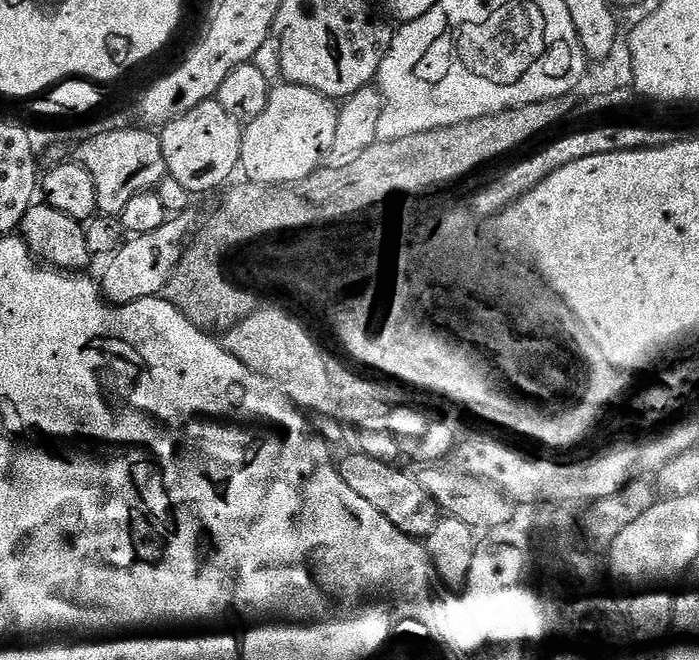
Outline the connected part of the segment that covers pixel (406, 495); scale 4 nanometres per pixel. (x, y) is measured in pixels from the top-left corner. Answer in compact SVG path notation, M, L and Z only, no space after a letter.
M353 451L353 456L348 456L339 461L338 467L342 474L342 482L356 491L361 498L366 498L382 518L394 522L402 534L417 538L427 538L430 530L438 526L442 515L438 502L426 492L422 486L419 475L403 472L396 464L378 462L378 458L370 458L365 452Z

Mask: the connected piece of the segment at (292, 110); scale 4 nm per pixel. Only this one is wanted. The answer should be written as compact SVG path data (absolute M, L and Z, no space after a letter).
M280 82L273 87L270 94L270 102L266 106L266 110L262 110L262 114L258 114L258 118L247 121L246 127L243 129L240 137L240 168L245 172L247 179L254 184L285 184L286 182L298 182L302 178L309 176L311 172L315 172L317 168L325 163L330 146L334 146L334 134L338 131L338 108L329 97L323 96L320 92L315 92L313 88L306 86L298 86L287 82Z

